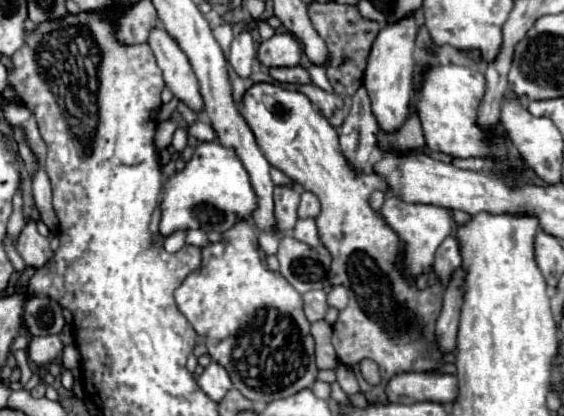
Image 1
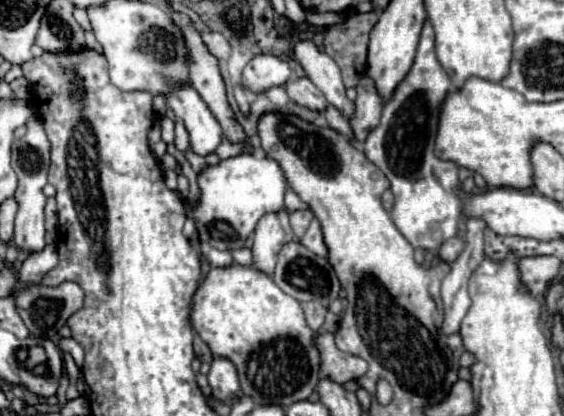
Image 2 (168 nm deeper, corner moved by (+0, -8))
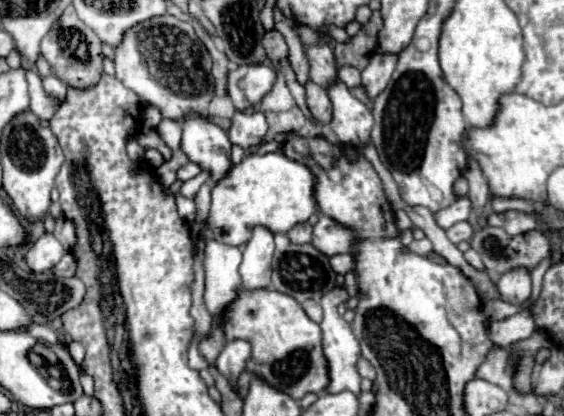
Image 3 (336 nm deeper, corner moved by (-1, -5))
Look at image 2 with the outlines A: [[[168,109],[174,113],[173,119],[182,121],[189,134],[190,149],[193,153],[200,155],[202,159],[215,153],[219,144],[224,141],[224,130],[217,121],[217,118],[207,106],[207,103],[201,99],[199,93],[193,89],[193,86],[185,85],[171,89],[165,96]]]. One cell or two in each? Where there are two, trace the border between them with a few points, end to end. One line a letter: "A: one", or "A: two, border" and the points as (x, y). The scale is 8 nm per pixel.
A: one

